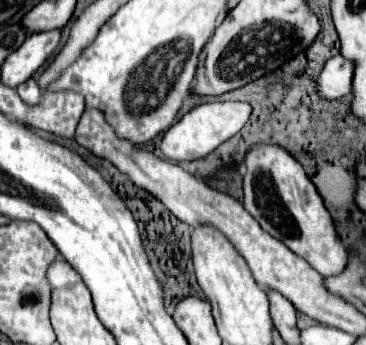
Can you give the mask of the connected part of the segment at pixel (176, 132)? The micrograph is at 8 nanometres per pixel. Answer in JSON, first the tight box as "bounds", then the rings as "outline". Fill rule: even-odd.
{"bounds":[161,101,251,161],"outline":[[[213,101],[203,103],[183,115],[163,137],[161,153],[171,161],[191,161],[201,159],[215,151],[221,143],[233,137],[251,117],[251,105],[243,101]]]}

